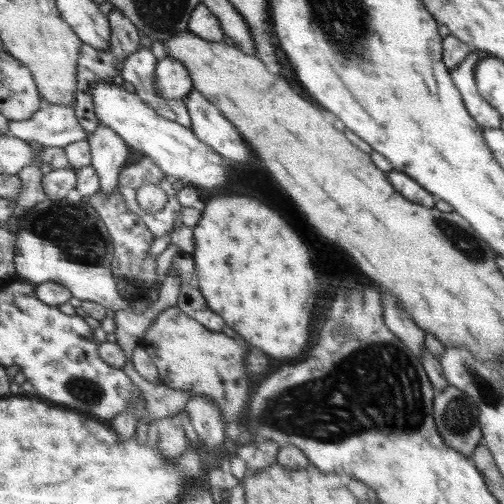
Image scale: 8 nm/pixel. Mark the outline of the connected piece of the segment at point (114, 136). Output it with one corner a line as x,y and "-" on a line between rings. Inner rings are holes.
101,124
89,140
93,153
93,164
102,182
102,192
112,196
121,186
124,164
130,158
130,146
126,140
106,124

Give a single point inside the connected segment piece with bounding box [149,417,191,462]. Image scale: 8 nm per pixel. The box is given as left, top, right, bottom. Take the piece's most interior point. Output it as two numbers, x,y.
173,441

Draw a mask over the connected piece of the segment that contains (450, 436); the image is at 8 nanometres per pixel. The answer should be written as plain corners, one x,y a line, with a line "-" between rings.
450,384
438,392
435,419
448,446
466,457
472,456
483,436
479,425
479,410
468,393

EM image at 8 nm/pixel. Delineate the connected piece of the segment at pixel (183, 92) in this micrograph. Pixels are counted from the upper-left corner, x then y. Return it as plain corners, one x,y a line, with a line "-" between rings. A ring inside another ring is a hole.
167,56
157,66
157,87
170,100
187,99
194,91
195,80
183,60

